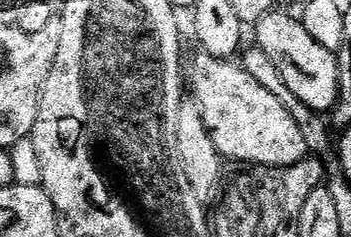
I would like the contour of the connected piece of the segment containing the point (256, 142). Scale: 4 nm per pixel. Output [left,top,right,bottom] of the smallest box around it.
[185,51,308,169]

